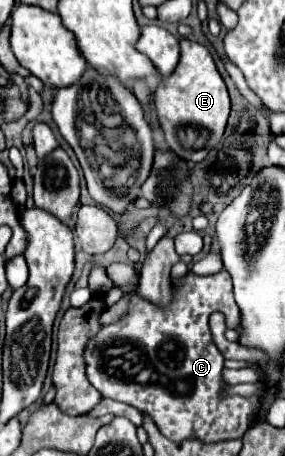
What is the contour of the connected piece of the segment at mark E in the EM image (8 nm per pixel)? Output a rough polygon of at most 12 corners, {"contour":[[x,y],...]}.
{"contour":[[181,39],[153,103],[167,147],[201,163],[231,101],[209,49]]}

